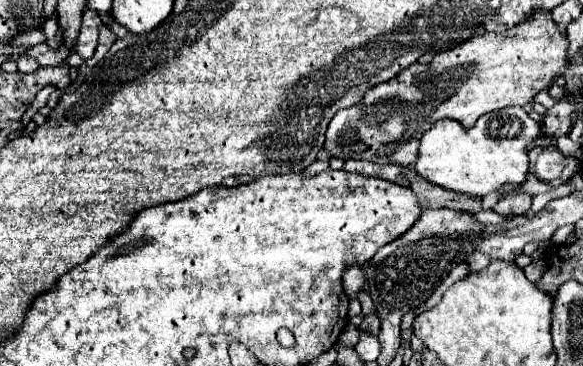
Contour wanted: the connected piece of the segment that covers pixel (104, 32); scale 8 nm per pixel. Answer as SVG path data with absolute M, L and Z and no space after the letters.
M102 25L100 27L100 41L98 41L98 49L96 49L96 53L94 53L94 57L90 59L92 61L92 67L106 55L106 51L112 47L112 43L114 43L116 39L114 39L114 35L112 35L112 31L106 27L106 25Z

